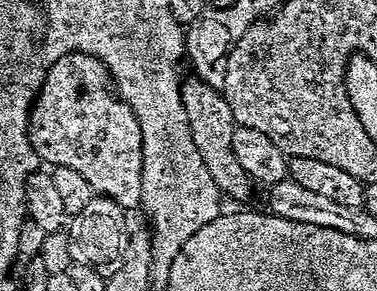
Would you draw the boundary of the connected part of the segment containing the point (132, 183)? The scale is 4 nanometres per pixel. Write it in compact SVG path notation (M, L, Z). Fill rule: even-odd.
M66 52L48 70L46 80L30 106L26 137L35 150L50 148L57 166L72 166L92 186L94 193L112 198L121 208L137 209L142 203L142 135L136 114L112 87L110 71L102 60L83 52Z

